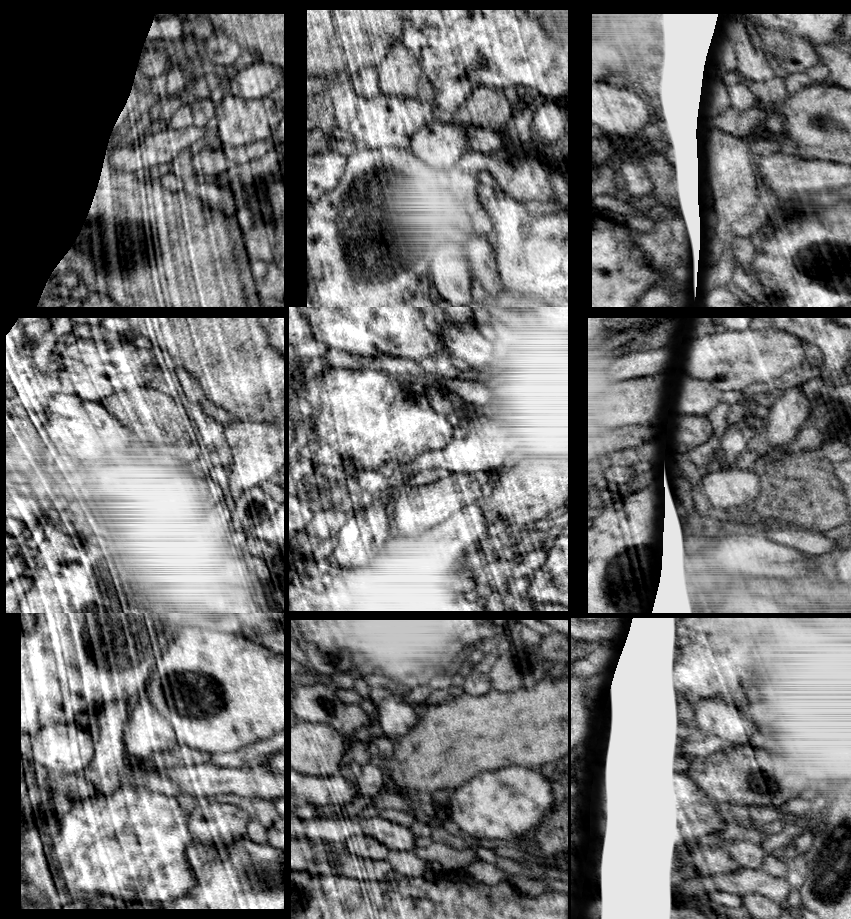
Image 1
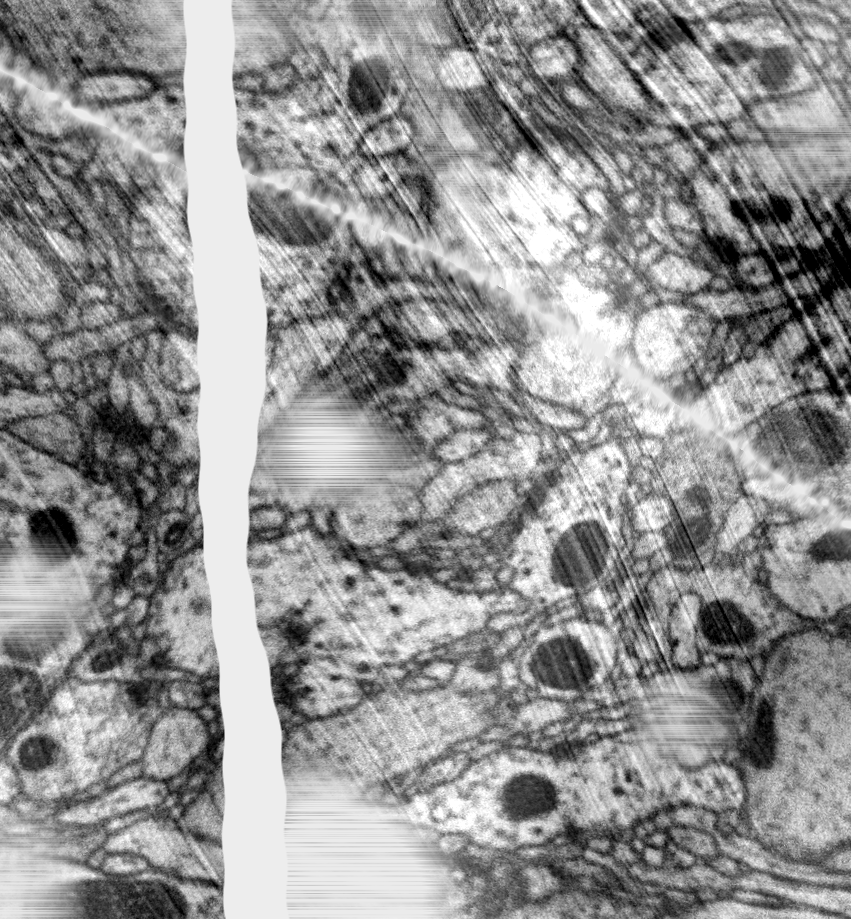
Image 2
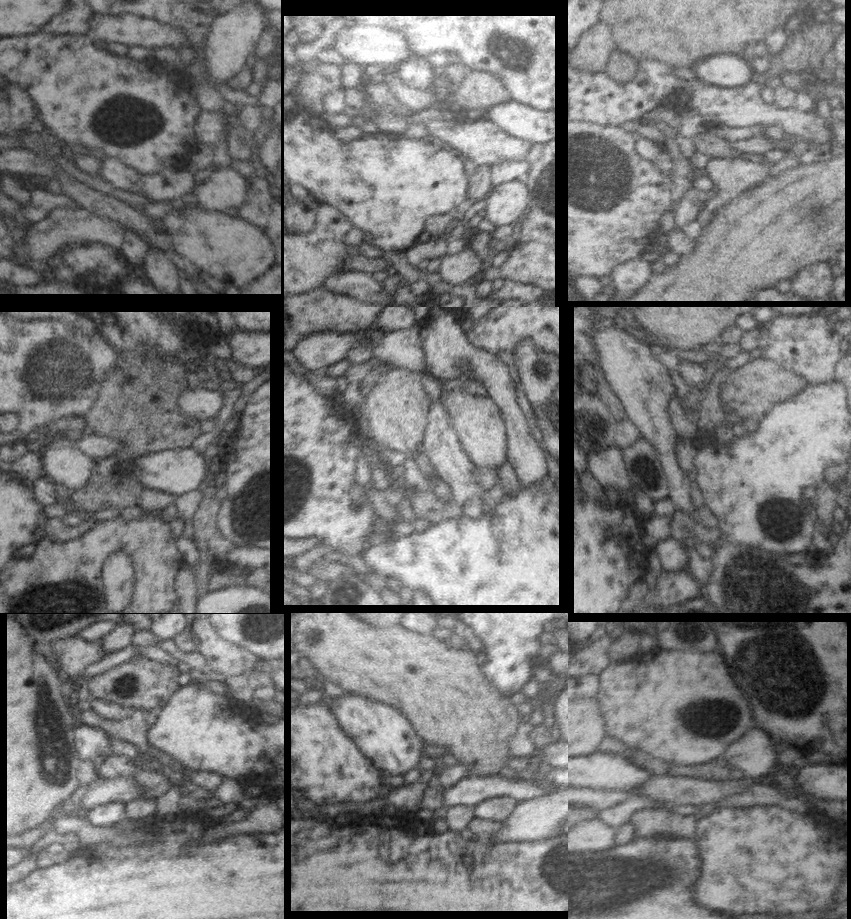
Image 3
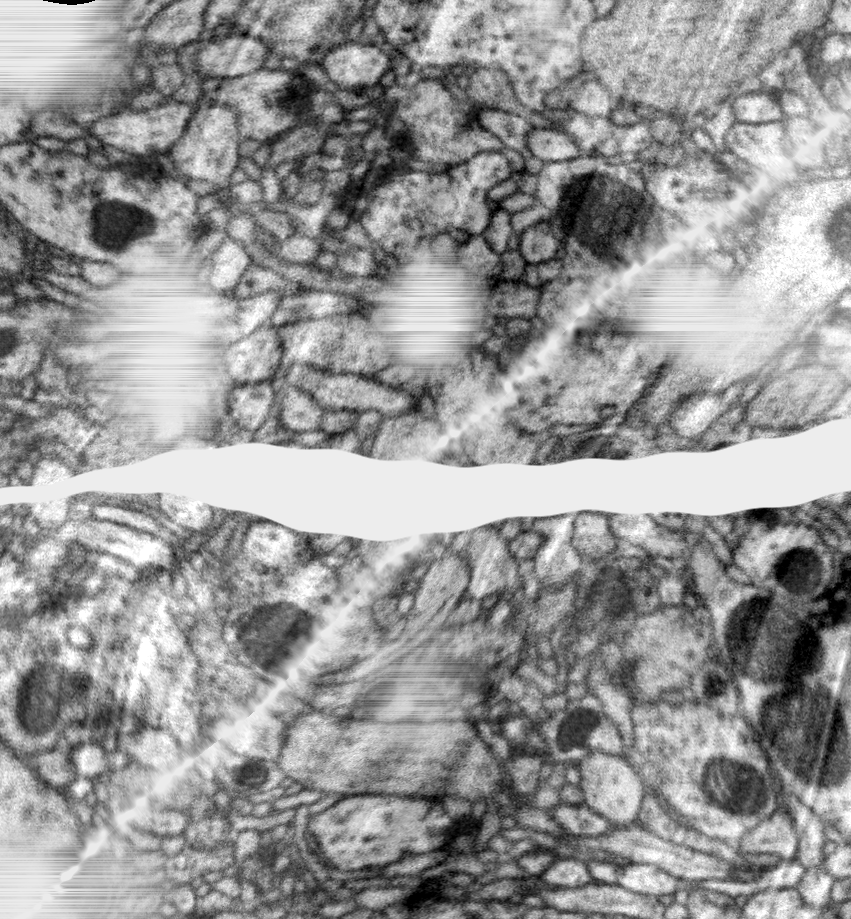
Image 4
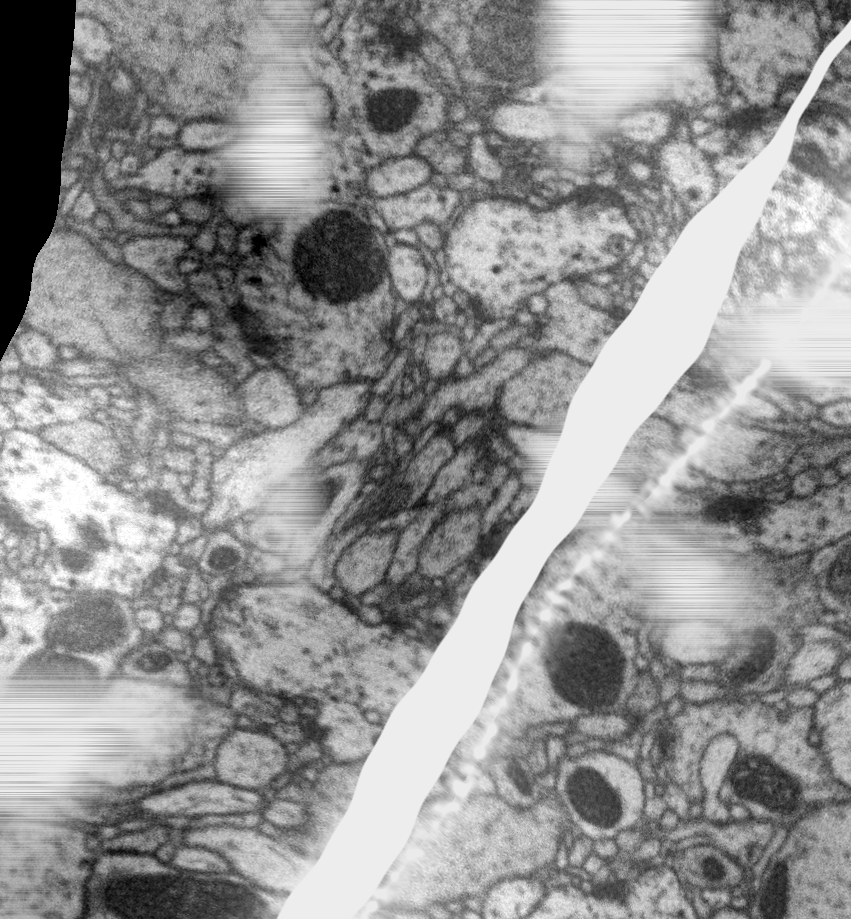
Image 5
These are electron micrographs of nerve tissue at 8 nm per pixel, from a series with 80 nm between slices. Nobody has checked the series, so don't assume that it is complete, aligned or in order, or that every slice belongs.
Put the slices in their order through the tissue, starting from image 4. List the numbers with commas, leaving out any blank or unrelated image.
4, 1, 3, 5, 2

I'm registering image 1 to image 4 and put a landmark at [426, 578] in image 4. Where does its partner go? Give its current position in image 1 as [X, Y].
[504, 542]

